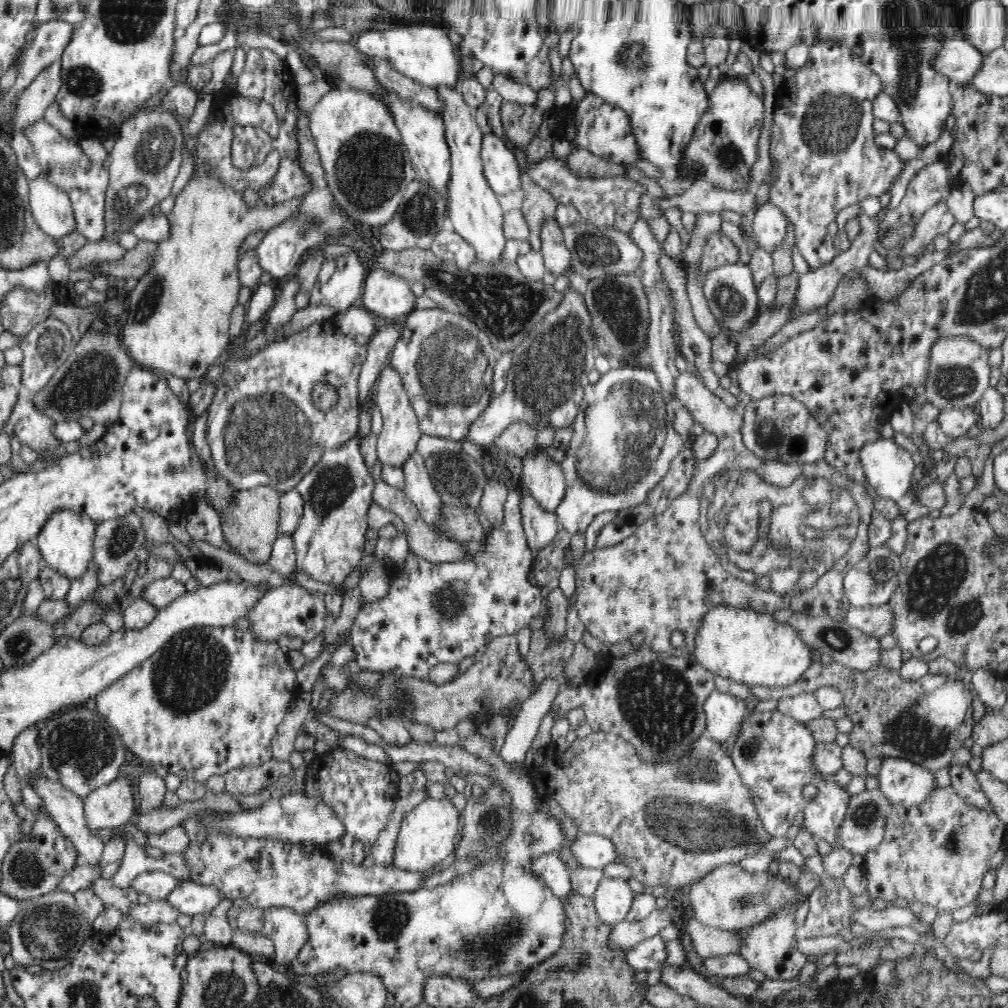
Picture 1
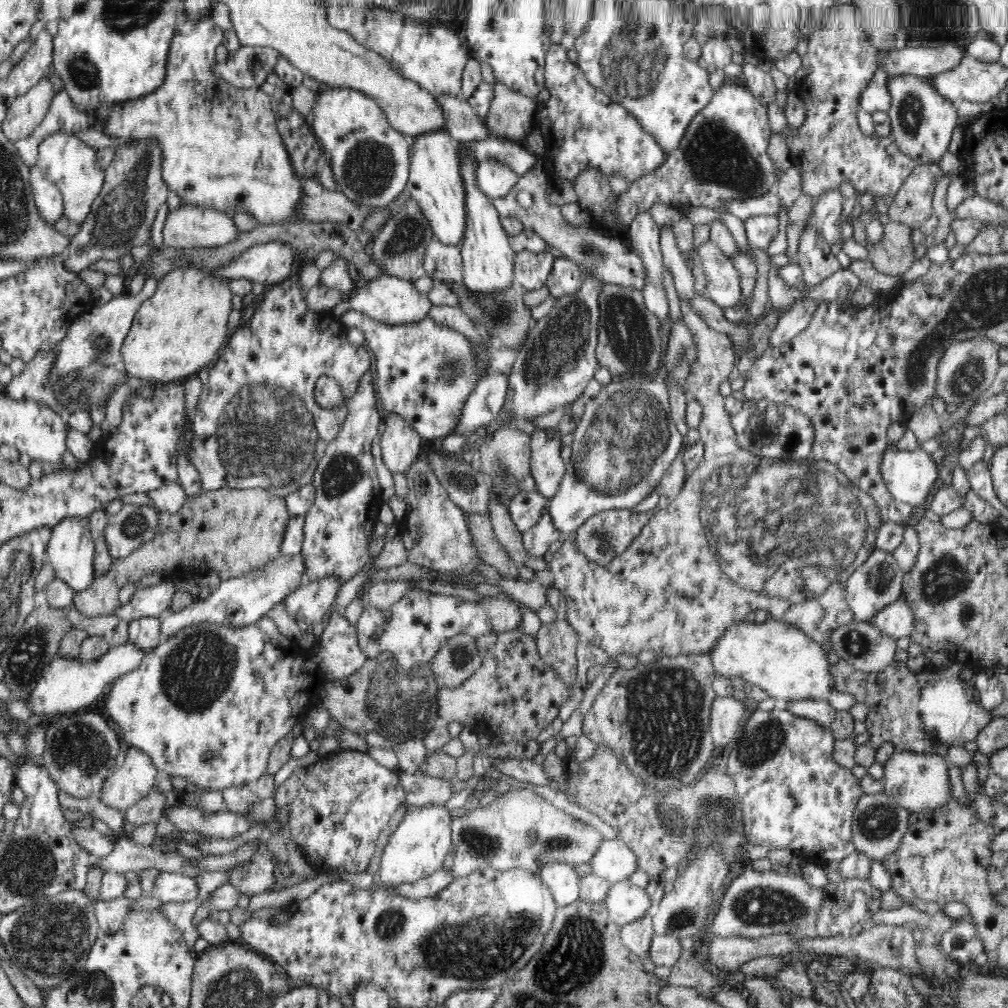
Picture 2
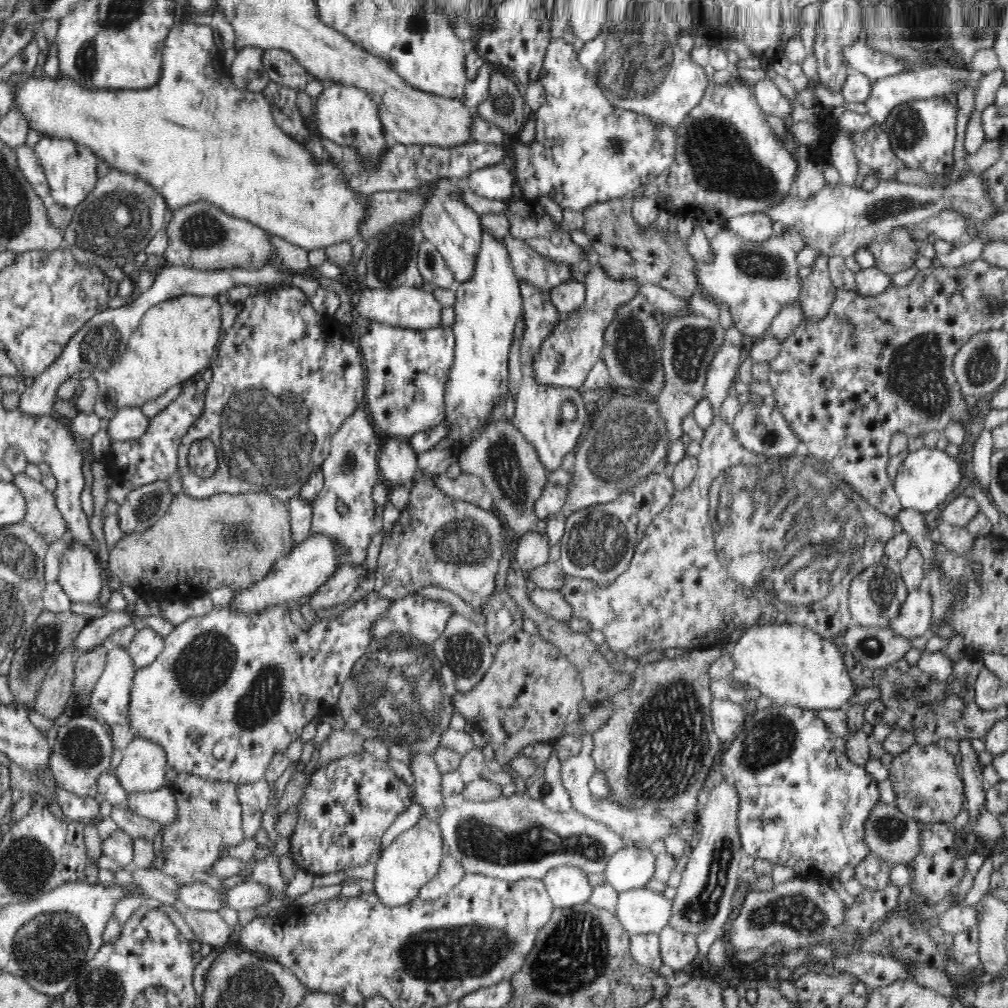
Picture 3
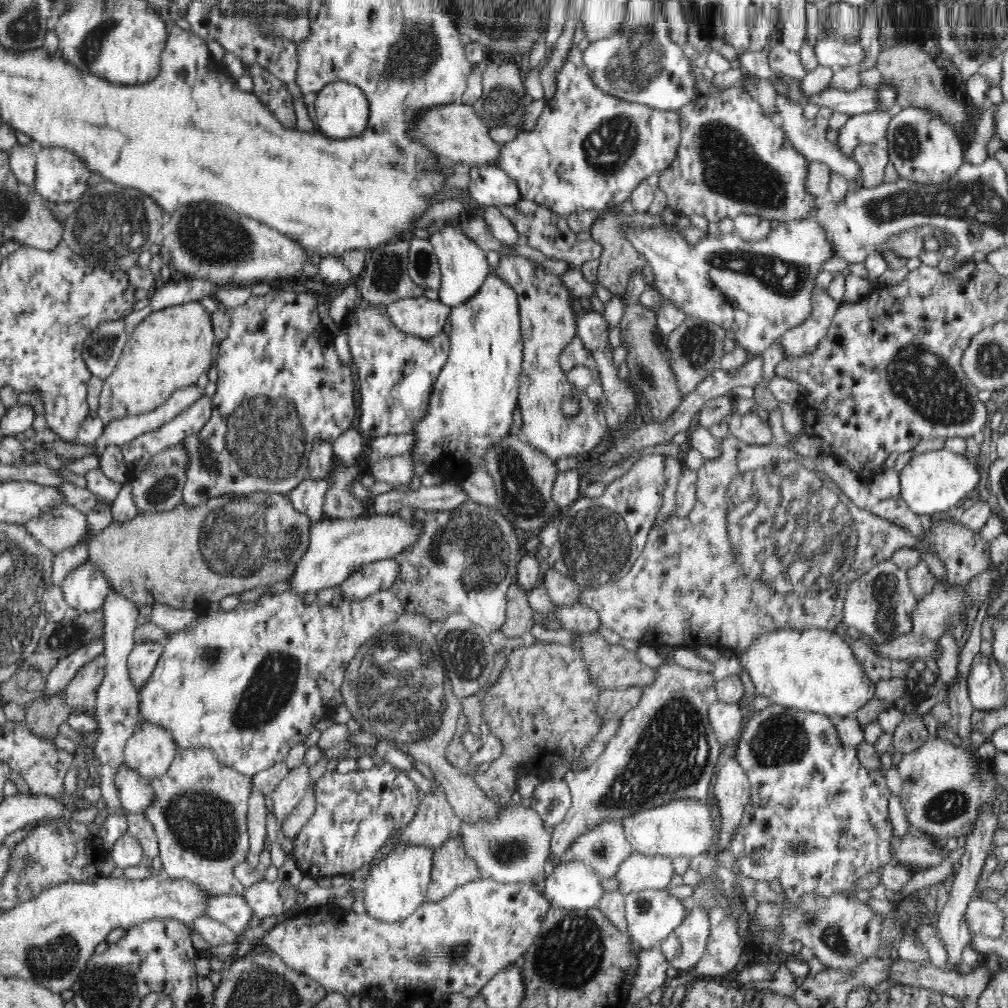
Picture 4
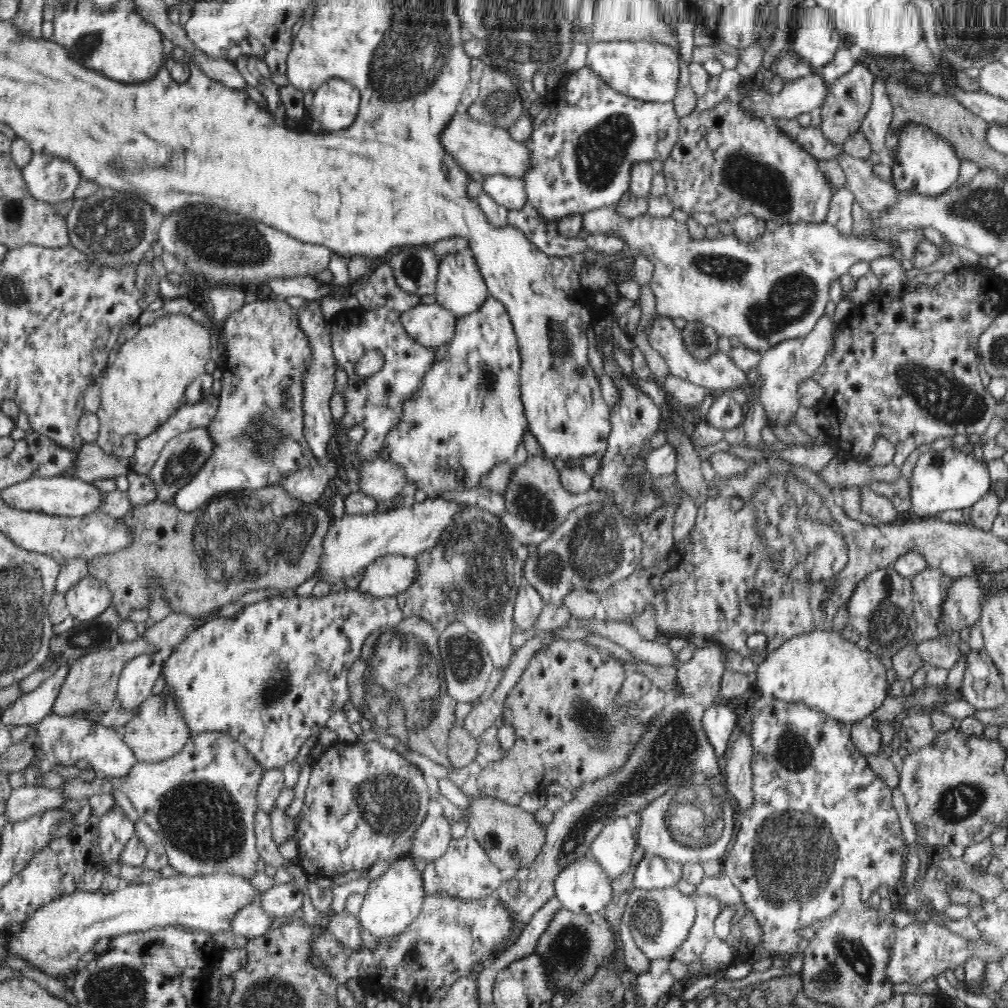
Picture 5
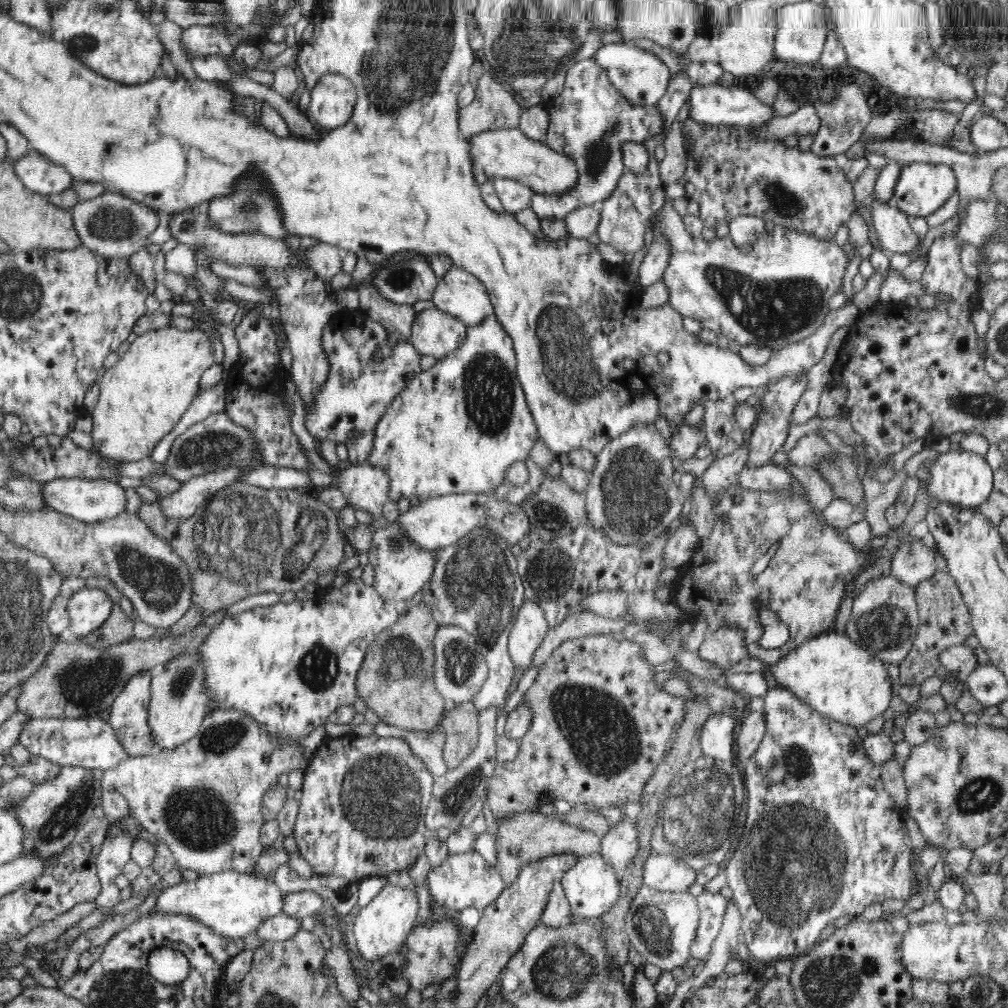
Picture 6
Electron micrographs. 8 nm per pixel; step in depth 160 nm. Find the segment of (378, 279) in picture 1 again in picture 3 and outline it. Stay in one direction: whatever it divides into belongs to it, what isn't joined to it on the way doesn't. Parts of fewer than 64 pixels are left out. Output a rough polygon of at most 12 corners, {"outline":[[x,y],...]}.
{"outline":[[363,286],[356,315],[393,327],[441,325],[432,293]]}

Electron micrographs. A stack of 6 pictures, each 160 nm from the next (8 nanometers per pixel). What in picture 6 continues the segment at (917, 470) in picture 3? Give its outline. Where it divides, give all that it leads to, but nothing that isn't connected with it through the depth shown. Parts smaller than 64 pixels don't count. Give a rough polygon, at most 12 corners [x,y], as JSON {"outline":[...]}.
{"outline":[[954,448],[929,469],[930,500],[964,510],[992,491],[985,459]]}

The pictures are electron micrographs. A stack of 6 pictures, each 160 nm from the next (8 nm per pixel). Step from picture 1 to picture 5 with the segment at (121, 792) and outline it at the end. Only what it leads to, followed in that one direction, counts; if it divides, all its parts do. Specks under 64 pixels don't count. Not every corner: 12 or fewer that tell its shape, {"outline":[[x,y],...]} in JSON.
{"outline":[[165,690],[125,725],[124,742],[146,763],[178,754],[190,728]]}

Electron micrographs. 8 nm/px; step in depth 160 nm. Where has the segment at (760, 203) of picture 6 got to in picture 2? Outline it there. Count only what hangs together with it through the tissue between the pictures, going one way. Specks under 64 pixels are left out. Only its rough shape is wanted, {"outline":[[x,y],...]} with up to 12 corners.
{"outline":[[723,84],[665,164],[612,200],[726,213],[775,191],[766,112]]}

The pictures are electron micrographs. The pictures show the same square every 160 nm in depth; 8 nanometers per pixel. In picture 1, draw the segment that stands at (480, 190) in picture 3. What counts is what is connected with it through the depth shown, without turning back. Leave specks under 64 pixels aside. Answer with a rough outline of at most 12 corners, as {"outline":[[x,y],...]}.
{"outline":[[484,135],[484,176],[496,194],[521,186],[520,164],[503,137]]}

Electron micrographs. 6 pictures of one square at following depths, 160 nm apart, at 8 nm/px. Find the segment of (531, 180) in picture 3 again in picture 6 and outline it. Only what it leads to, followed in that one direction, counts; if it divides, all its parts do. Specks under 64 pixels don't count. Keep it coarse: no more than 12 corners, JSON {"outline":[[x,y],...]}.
{"outline":[[594,58],[566,71],[543,142],[578,182],[534,192],[564,219],[601,205],[626,170],[622,143],[663,129],[657,105],[632,106]]}

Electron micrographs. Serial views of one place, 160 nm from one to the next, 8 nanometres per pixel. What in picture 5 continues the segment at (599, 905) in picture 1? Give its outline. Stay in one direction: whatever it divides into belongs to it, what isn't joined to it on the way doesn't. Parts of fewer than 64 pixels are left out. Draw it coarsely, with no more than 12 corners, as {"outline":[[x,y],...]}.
{"outline":[[677,887],[635,889],[623,920],[650,959],[672,959],[697,916]]}

